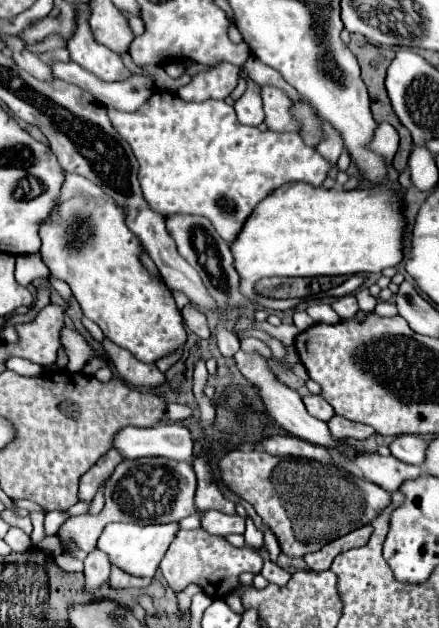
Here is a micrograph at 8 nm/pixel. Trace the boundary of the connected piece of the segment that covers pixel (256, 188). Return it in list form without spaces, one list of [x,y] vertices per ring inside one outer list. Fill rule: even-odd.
[[[156,91],[142,111],[122,113],[108,109],[108,115],[116,131],[130,143],[134,155],[138,157],[138,177],[150,209],[164,217],[174,213],[204,215],[214,223],[218,235],[222,235],[226,243],[230,243],[238,235],[244,221],[254,211],[256,203],[266,197],[266,193],[290,181],[304,181],[312,187],[318,187],[324,183],[330,171],[330,163],[324,161],[316,149],[306,147],[298,133],[262,133],[258,131],[258,127],[242,125],[238,123],[234,109],[224,101],[208,99],[202,103],[188,103],[176,93]]]

